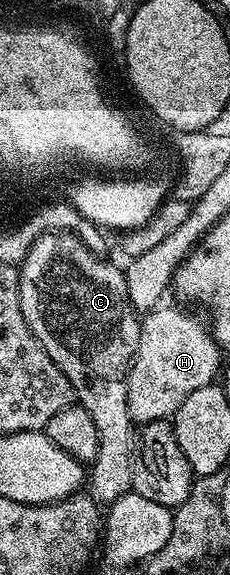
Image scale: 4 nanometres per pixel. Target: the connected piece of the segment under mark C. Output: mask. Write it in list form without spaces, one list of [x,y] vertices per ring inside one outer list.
[[[45,232],[42,236],[37,236],[32,242],[32,246],[26,252],[26,257],[22,263],[22,269],[18,275],[18,293],[20,294],[20,314],[24,314],[24,322],[28,322],[28,330],[32,330],[32,334],[40,342],[40,346],[44,346],[44,350],[48,354],[48,358],[52,358],[52,362],[56,362],[56,366],[60,366],[60,370],[64,374],[64,378],[68,378],[68,382],[74,391],[74,400],[77,407],[88,410],[92,423],[96,425],[96,435],[100,438],[100,450],[96,450],[96,458],[93,464],[88,468],[88,492],[95,500],[103,505],[109,506],[114,500],[131,491],[134,482],[134,465],[136,463],[136,425],[133,418],[130,417],[128,410],[128,386],[126,385],[126,377],[130,375],[130,361],[134,358],[134,351],[138,348],[138,339],[140,338],[140,316],[135,312],[134,307],[130,305],[128,298],[128,286],[126,285],[126,274],[121,267],[118,268],[114,264],[109,264],[106,260],[101,260],[92,249],[89,248],[87,241],[81,236],[76,236],[72,232]]]

